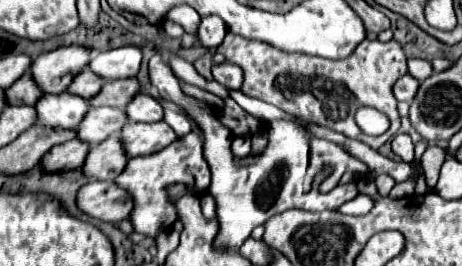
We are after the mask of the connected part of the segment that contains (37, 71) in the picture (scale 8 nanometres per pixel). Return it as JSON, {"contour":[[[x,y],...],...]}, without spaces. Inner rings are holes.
{"contour":[[[71,44],[45,52],[33,60],[31,74],[47,94],[65,92],[73,78],[89,68],[89,46]]]}

